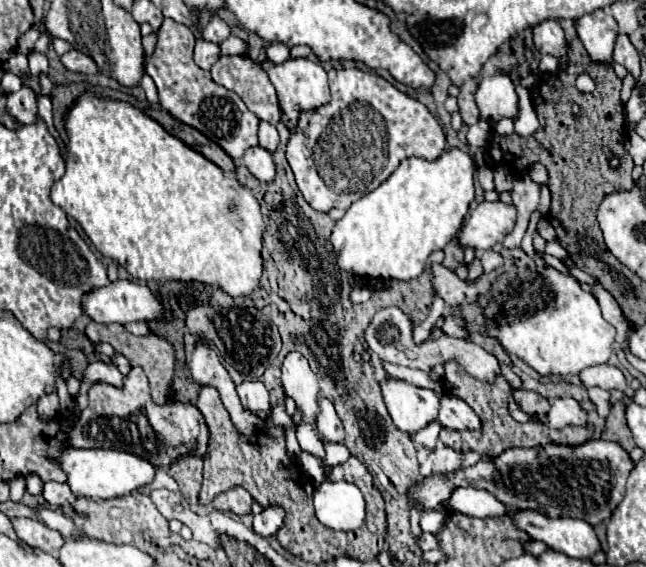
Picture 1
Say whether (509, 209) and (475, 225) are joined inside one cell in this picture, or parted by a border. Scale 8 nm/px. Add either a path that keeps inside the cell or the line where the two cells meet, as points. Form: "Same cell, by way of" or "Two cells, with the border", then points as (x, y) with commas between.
Same cell, by way of (492, 216)

